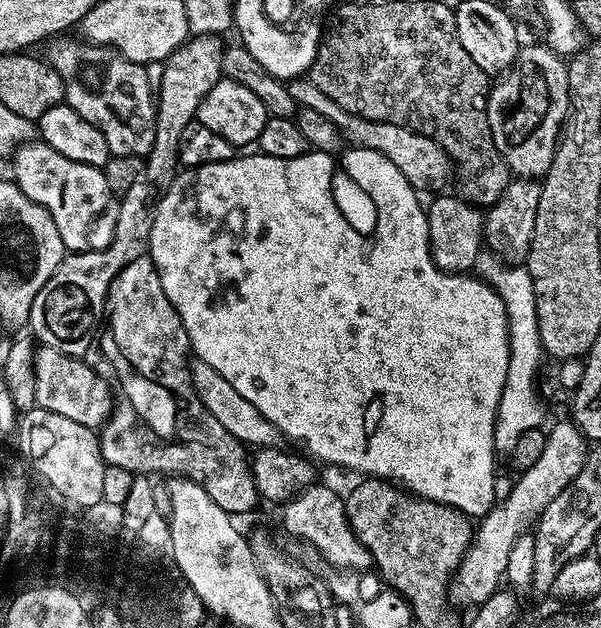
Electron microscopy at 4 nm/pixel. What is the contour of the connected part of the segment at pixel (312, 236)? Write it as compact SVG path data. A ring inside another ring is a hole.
M359 147L349 149L349 153L344 153L340 157L340 169L364 192L365 199L372 204L372 210L364 218L356 217L351 221L340 210L340 205L336 202L335 195L332 194L332 184L336 181L336 161L332 158L333 154L331 152L309 151L298 155L294 159L278 159L259 151L253 151L253 153L246 154L245 157L234 155L228 161L222 163L194 165L177 172L175 179L172 180L172 186L166 191L166 195L162 195L162 199L156 208L154 227L150 227L150 243L148 244L147 256L152 258L154 267L158 271L158 279L162 279L162 291L166 291L166 299L170 299L174 311L178 311L178 315L186 327L191 352L199 360L210 363L210 367L214 367L214 371L218 371L218 375L222 375L222 379L226 379L226 383L230 383L230 387L234 387L234 391L238 391L238 395L242 395L242 399L254 403L254 407L258 407L258 411L262 415L266 415L266 419L270 419L270 423L274 423L274 427L280 432L281 438L287 439L289 437L290 440L297 441L301 445L299 448L309 458L315 459L317 462L325 461L328 465L341 465L344 469L353 469L354 472L360 473L356 475L395 483L415 497L424 497L428 501L449 505L458 510L464 505L493 505L492 466L498 460L496 444L494 443L494 427L498 415L498 403L502 399L502 387L506 387L506 371L510 367L506 307L492 287L487 285L485 281L480 280L479 277L468 273L444 273L434 263L428 246L428 215L425 206L423 204L420 206L421 194L407 182L402 171L386 155L379 154L378 151Z

